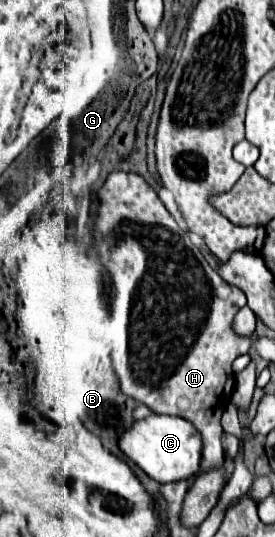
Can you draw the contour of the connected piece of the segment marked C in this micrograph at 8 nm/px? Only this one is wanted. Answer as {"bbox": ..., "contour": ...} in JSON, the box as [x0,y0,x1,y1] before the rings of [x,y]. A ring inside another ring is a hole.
{"bbox":[118,414,204,484],"contour":[[[152,414],[144,420],[134,422],[132,428],[120,436],[118,444],[130,460],[134,460],[150,478],[156,478],[162,484],[196,476],[200,470],[204,448],[202,434],[196,430],[196,426],[192,426],[192,422],[180,416],[166,414]]]}

